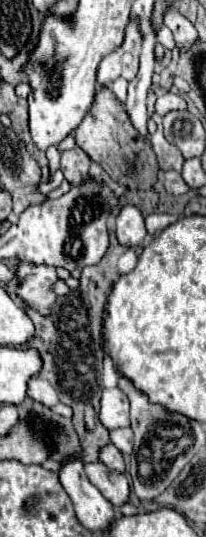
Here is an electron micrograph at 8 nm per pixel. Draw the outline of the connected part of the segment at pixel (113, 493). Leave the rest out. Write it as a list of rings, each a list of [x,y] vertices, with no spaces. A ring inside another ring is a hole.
[[[101,461],[85,463],[85,473],[89,481],[101,491],[105,499],[109,499],[115,507],[125,503],[129,497],[129,483],[127,477],[119,471],[109,471]]]

